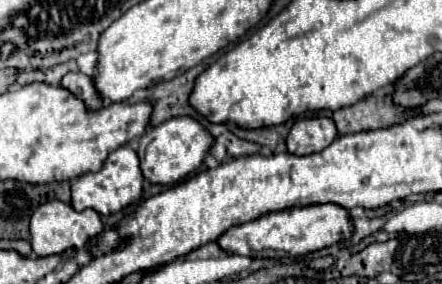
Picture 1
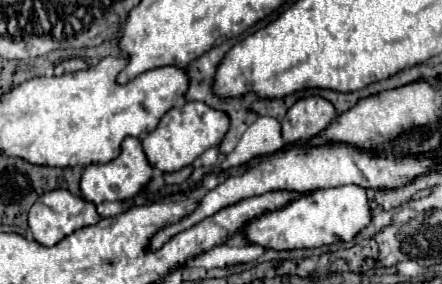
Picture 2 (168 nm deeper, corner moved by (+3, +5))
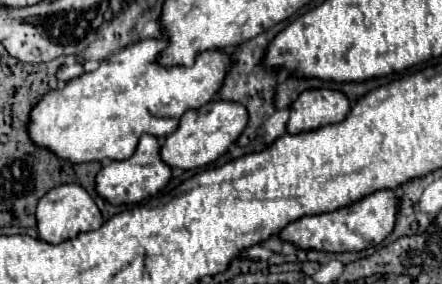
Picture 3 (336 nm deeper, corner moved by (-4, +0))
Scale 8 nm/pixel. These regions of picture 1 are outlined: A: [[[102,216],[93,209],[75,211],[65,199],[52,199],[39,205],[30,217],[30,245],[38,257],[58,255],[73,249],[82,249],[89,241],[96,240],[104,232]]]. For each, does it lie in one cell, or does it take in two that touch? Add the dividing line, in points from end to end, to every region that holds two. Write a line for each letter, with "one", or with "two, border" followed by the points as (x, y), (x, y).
A: one

